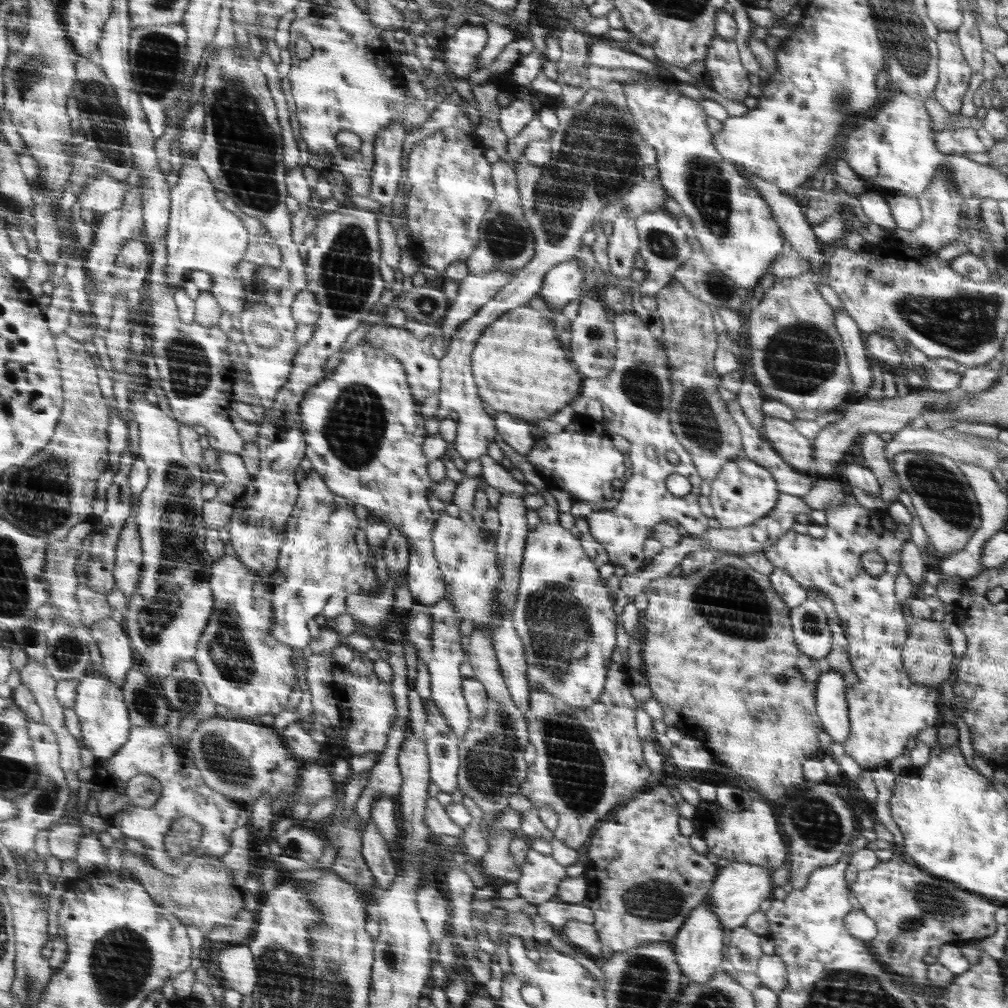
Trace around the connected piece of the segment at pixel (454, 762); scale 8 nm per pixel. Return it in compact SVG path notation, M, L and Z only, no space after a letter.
M438 734L427 740L427 755L430 757L431 782L441 791L451 793L459 788L457 774L459 763L458 735Z

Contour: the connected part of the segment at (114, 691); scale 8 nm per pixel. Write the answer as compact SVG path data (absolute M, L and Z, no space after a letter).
M99 670L82 679L78 687L75 711L82 721L82 734L86 747L96 759L112 758L131 740L135 725L131 721L131 708L125 690L116 681L106 678Z

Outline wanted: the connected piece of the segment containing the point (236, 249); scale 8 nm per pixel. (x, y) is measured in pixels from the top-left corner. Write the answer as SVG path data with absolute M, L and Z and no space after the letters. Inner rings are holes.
M198 155L190 157L181 170L179 183L171 194L172 216L169 235L167 236L168 258L166 274L167 282L174 294L185 284L195 270L207 270L215 276L215 286L212 292L220 296L220 304L230 314L244 314L249 304L244 304L247 296L244 282L238 278L238 264L244 261L248 250L248 227L235 213L228 210L219 200L218 189L203 166L199 163ZM245 306L245 307L244 307Z

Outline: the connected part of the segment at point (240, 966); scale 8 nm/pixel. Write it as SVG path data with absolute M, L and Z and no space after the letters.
M236 946L230 950L222 950L222 954L215 954L220 965L225 985L241 992L244 995L252 995L258 983L258 965L254 962L254 954L250 952L249 946Z

